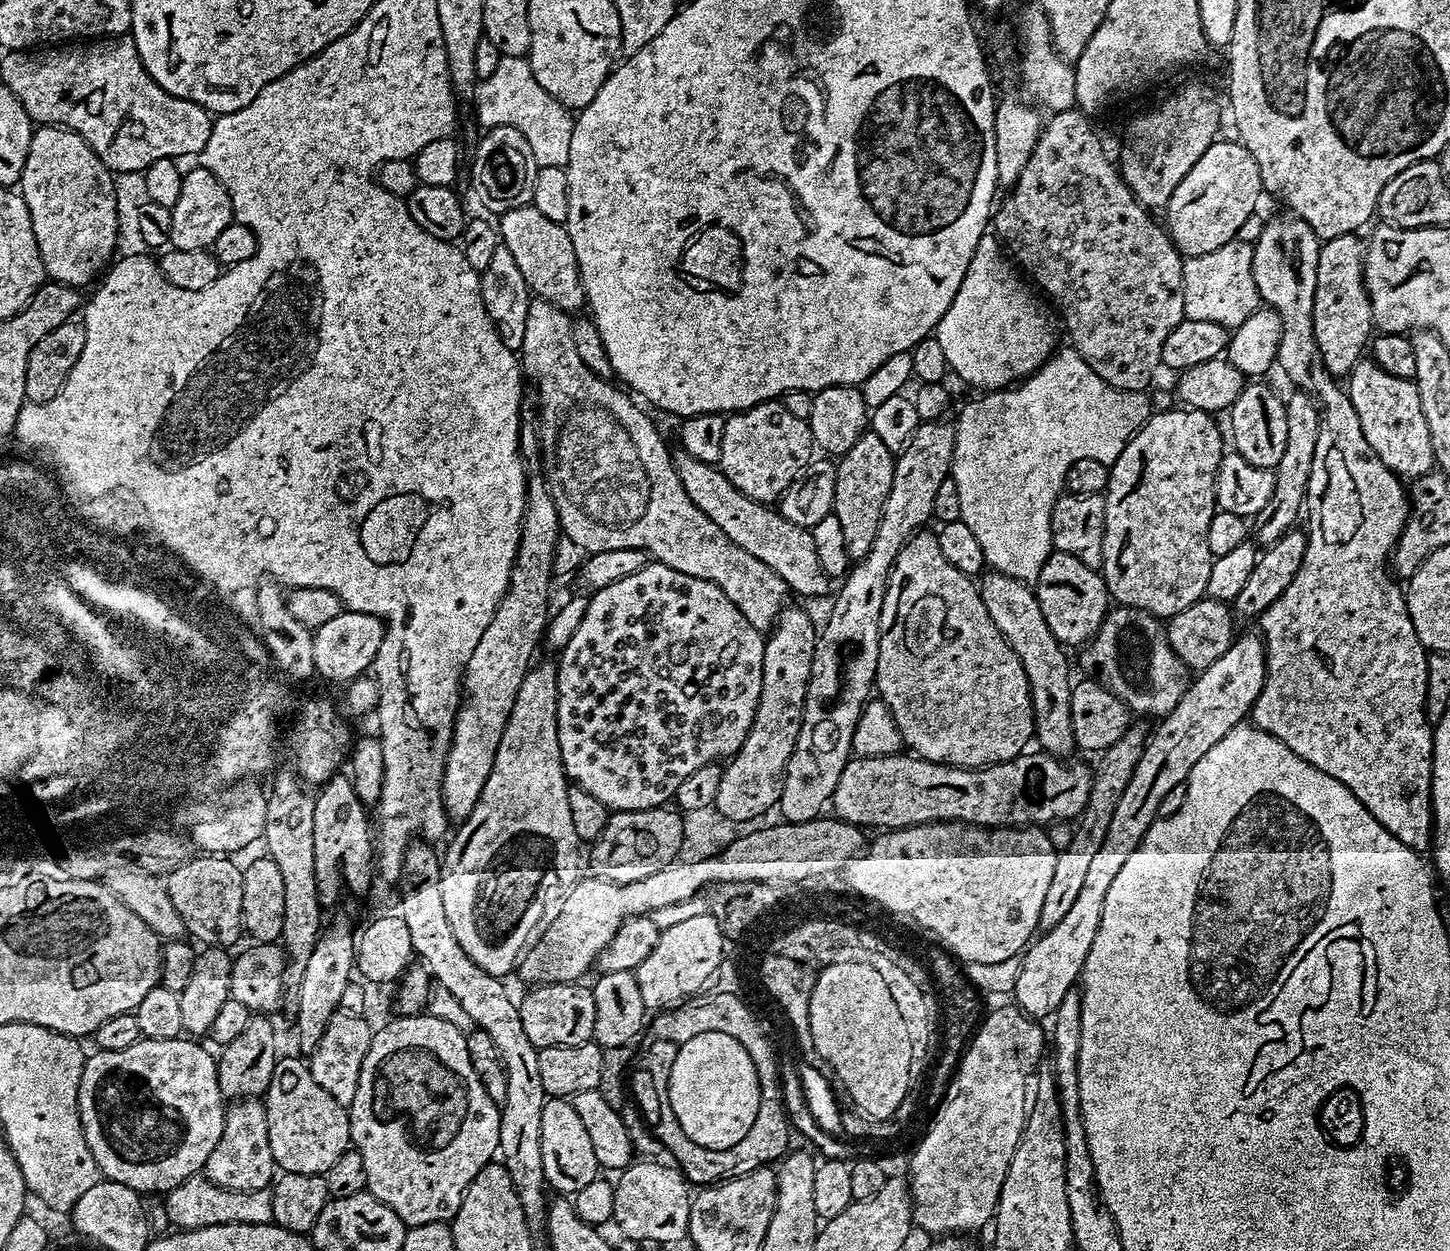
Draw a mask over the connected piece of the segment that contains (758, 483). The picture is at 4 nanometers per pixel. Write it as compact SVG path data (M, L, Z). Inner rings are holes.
M782 402L756 404L725 419L718 467L738 491L757 504L768 506L779 501L804 476L802 474L812 460L812 452L812 428L807 420L794 418Z

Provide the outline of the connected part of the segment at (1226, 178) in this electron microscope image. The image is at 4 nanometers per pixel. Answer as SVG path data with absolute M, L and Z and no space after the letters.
M1214 142L1192 167L1172 195L1167 211L1172 212L1172 243L1185 257L1210 254L1233 243L1256 212L1262 197L1260 171L1243 143Z

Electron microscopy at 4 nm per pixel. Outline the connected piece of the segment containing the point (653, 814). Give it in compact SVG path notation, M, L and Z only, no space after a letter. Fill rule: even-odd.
M661 806L646 812L612 812L599 836L591 841L591 875L611 884L629 884L669 867L680 855L684 821L675 811L668 810Z

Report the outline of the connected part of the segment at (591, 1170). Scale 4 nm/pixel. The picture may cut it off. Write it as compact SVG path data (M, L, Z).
M552 1098L541 1110L540 1122L540 1158L544 1183L549 1189L568 1198L575 1197L590 1182L598 1178L598 1165L594 1158L594 1150L590 1146L590 1138L581 1118L575 1109L564 1098Z

